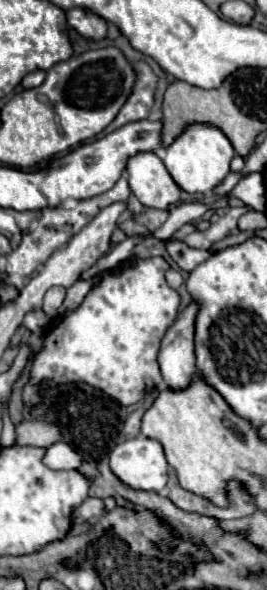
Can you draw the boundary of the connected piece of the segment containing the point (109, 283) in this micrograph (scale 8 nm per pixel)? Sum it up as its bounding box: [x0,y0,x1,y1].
[23,258,179,406]

